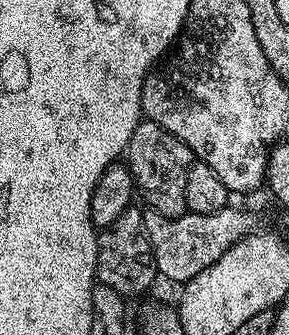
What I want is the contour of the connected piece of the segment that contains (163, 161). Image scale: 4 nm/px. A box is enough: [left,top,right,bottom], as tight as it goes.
[124,120,194,218]

